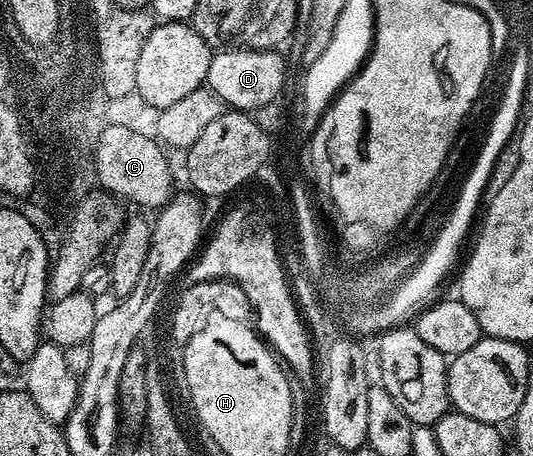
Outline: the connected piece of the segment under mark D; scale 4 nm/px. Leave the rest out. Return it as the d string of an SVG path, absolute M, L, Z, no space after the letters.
M230 48L217 50L209 57L209 69L205 84L221 100L222 105L246 114L252 114L257 107L265 106L278 99L285 84L287 60L280 51Z

